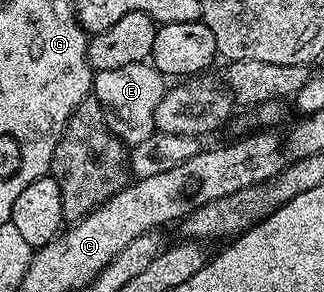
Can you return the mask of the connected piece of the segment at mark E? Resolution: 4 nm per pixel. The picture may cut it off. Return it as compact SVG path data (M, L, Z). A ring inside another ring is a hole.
M151 61L98 70L92 79L92 94L104 108L104 119L108 122L108 127L128 148L142 144L142 140L157 133L154 112L158 112L158 104L164 98L165 89L165 75Z

